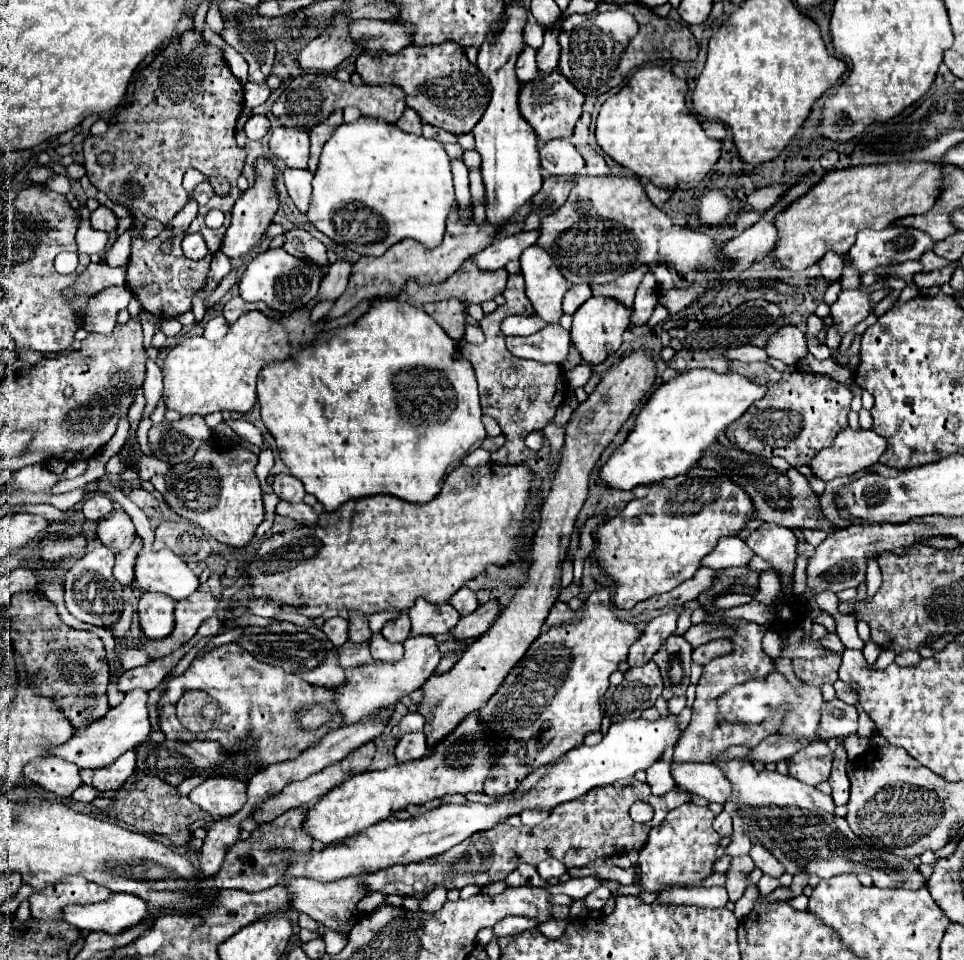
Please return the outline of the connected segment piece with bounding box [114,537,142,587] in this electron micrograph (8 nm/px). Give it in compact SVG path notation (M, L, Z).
M136 537L134 543L132 543L128 549L116 553L114 579L116 579L120 585L124 585L124 587L132 585L132 581L134 581L134 563L136 563L136 557L138 557L140 549L142 549L142 539Z

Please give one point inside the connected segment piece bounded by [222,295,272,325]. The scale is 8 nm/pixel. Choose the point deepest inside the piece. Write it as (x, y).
(235, 308)

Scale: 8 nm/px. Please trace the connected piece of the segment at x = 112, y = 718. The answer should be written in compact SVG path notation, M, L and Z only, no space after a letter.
M134 689L128 691L124 701L118 707L112 707L104 719L92 723L84 731L76 731L74 737L64 747L54 747L52 755L78 765L80 769L96 769L114 763L124 751L146 741L150 735L150 717L148 717L148 691Z

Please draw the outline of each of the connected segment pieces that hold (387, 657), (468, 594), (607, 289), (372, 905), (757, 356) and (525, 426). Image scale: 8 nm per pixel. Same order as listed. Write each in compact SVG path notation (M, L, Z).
M376 633L370 641L370 653L374 659L384 663L396 663L404 657L404 647L400 643L388 643L380 633Z
M462 587L460 591L456 591L456 595L452 595L452 599L448 603L452 603L452 607L456 607L456 611L460 615L468 615L478 607L476 591L472 591L468 587Z
M638 267L638 269L622 275L620 279L616 279L612 283L606 283L606 285L592 285L592 295L594 297L616 299L622 305L626 305L628 309L632 309L634 293L636 293L636 283L640 283L644 271L648 271L648 267Z
M370 893L361 899L357 905L357 908L359 908L358 911L370 913L375 910L379 905L379 894L382 893Z
M744 345L744 347L734 347L728 355L732 355L732 359L738 361L768 361L768 353L764 351L764 347L756 347L756 345Z
M508 275L508 283L504 289L504 299L506 303L496 307L496 311L484 315L480 321L480 327L484 331L486 341L482 345L472 345L472 343L460 343L460 353L466 361L472 363L478 379L478 391L480 391L480 403L482 403L482 413L496 419L498 425L502 427L502 433L506 435L506 443L492 453L492 461L496 463L520 463L528 461L534 457L534 451L524 445L524 437L538 429L544 427L556 413L556 409L564 403L566 399L566 383L562 377L560 365L556 367L554 363L538 363L530 359L518 359L512 357L506 349L504 343L504 333L500 331L500 323L508 315L528 315L534 316L535 311L524 295L524 277L518 275Z

